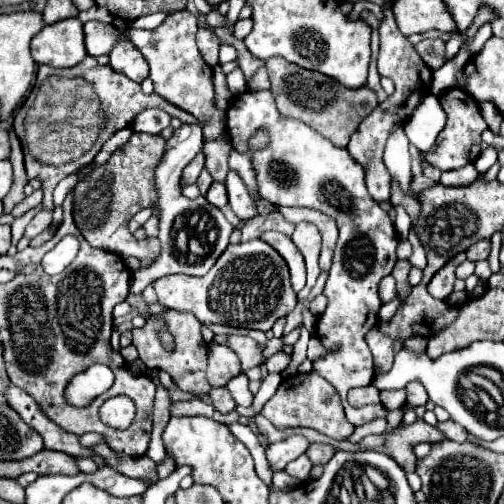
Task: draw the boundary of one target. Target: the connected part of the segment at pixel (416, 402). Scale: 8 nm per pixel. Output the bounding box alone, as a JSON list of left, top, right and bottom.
[406,381,428,407]

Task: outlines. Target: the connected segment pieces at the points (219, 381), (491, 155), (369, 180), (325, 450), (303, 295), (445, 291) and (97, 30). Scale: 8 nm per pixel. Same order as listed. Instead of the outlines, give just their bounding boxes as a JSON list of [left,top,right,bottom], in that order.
[[206,343,240,387],[474,147,498,173],[348,9,432,201],[308,443,334,465],[292,223,322,301],[428,253,466,299],[84,21,118,57]]

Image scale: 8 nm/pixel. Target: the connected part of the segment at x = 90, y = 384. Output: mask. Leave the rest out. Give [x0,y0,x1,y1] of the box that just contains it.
[66,365,114,405]

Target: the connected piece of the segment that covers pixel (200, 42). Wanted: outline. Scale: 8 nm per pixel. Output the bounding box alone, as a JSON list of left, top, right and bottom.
[196,27,220,67]

